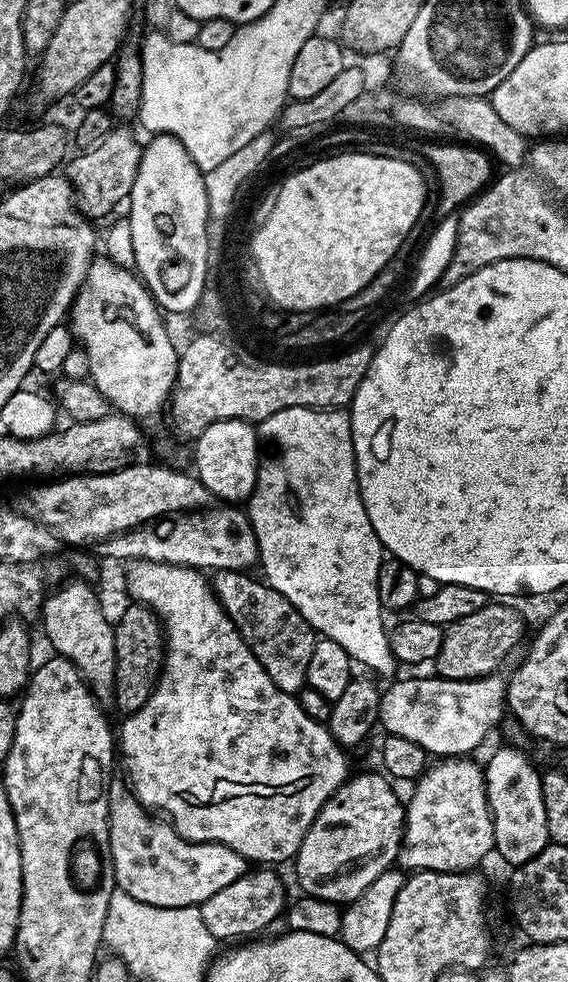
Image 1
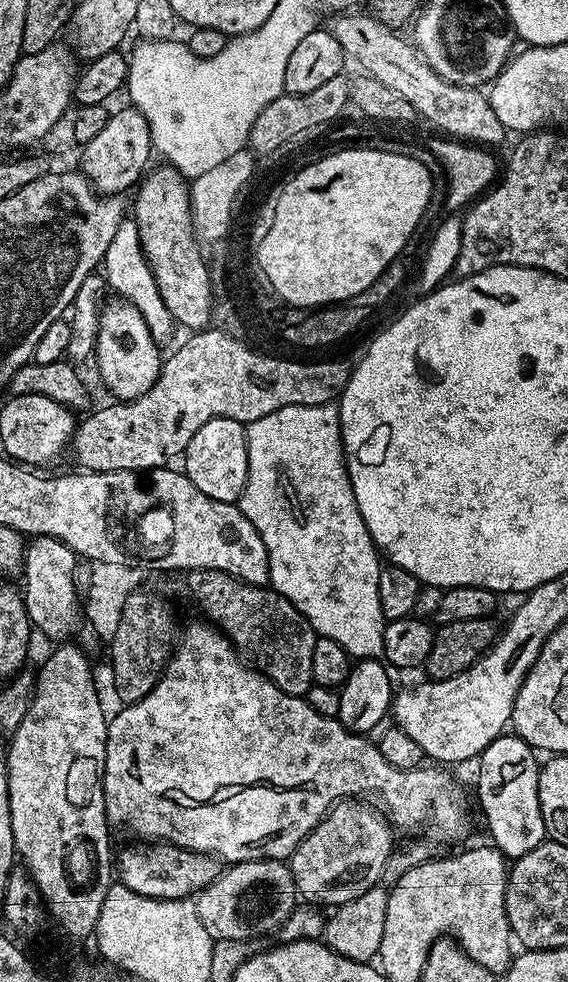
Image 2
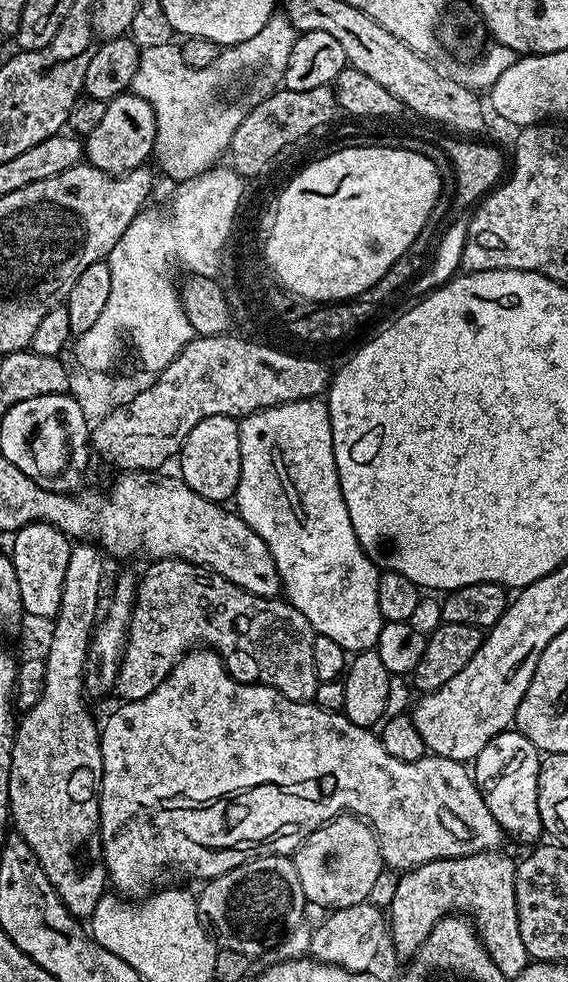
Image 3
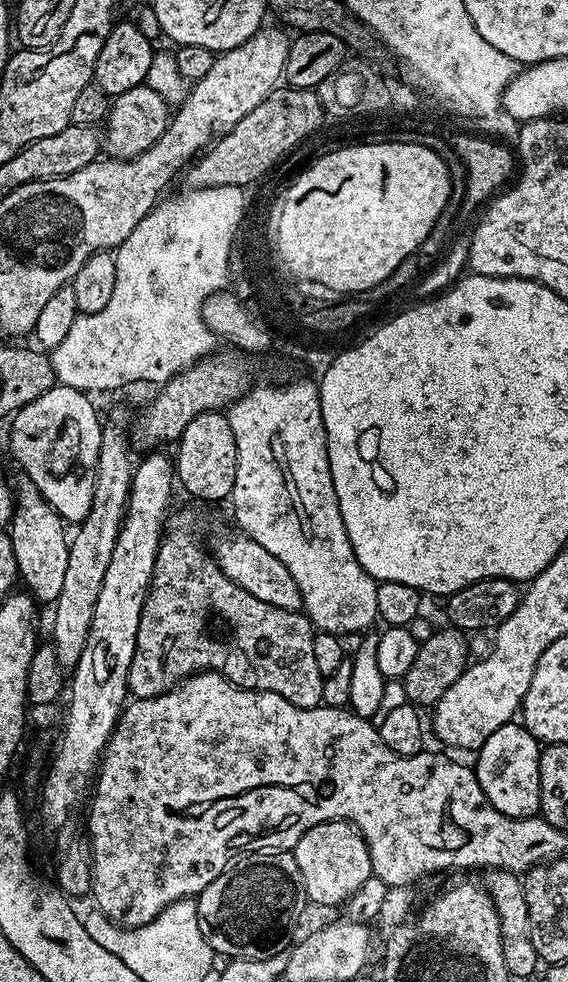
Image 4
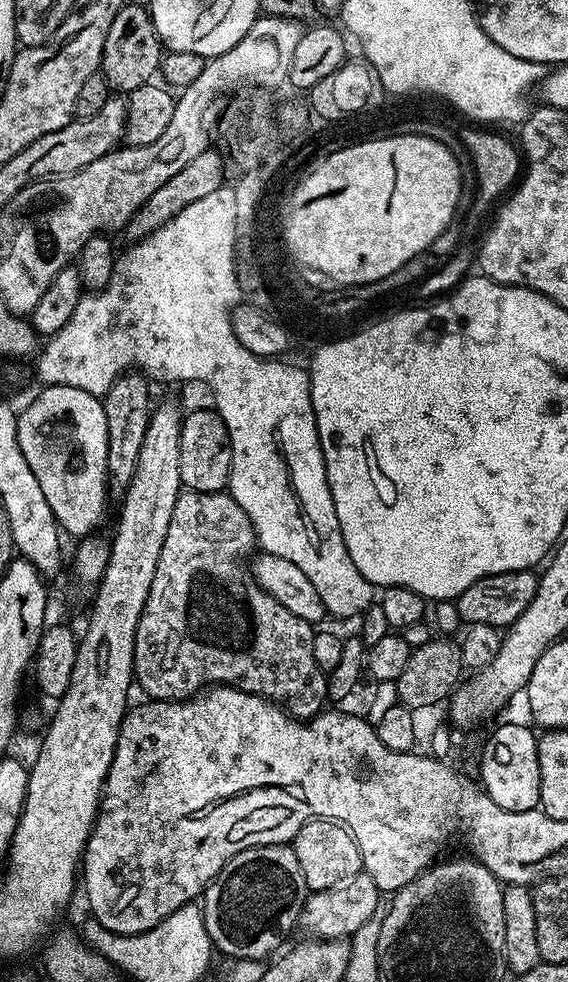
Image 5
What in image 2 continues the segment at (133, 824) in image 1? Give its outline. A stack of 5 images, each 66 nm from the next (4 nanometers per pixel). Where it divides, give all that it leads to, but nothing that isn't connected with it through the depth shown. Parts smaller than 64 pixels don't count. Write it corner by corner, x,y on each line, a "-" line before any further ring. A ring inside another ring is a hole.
140,842
137,848
119,849
118,880
135,894
152,899
192,898
216,881
222,868
215,856
203,856
167,842

